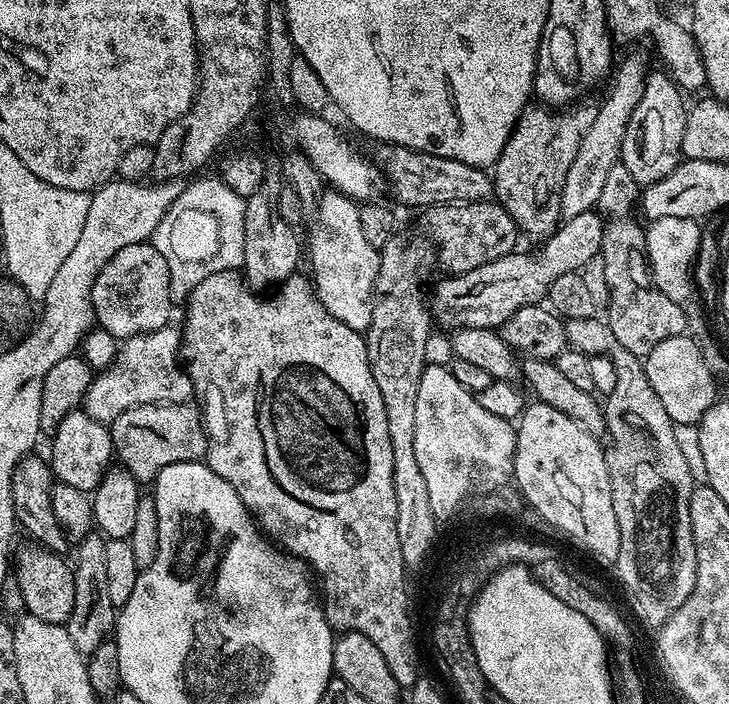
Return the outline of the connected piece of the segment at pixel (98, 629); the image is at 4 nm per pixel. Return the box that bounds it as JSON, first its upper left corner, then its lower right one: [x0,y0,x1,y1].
[66,534,118,654]

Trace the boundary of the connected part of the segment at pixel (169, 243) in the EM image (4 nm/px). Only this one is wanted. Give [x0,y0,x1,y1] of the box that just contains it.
[150,179,245,301]

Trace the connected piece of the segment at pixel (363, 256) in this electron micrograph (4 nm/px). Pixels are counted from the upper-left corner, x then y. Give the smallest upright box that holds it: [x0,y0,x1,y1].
[306,191,380,333]

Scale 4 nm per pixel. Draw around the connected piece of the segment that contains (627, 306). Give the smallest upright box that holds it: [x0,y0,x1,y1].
[598,162,688,358]

